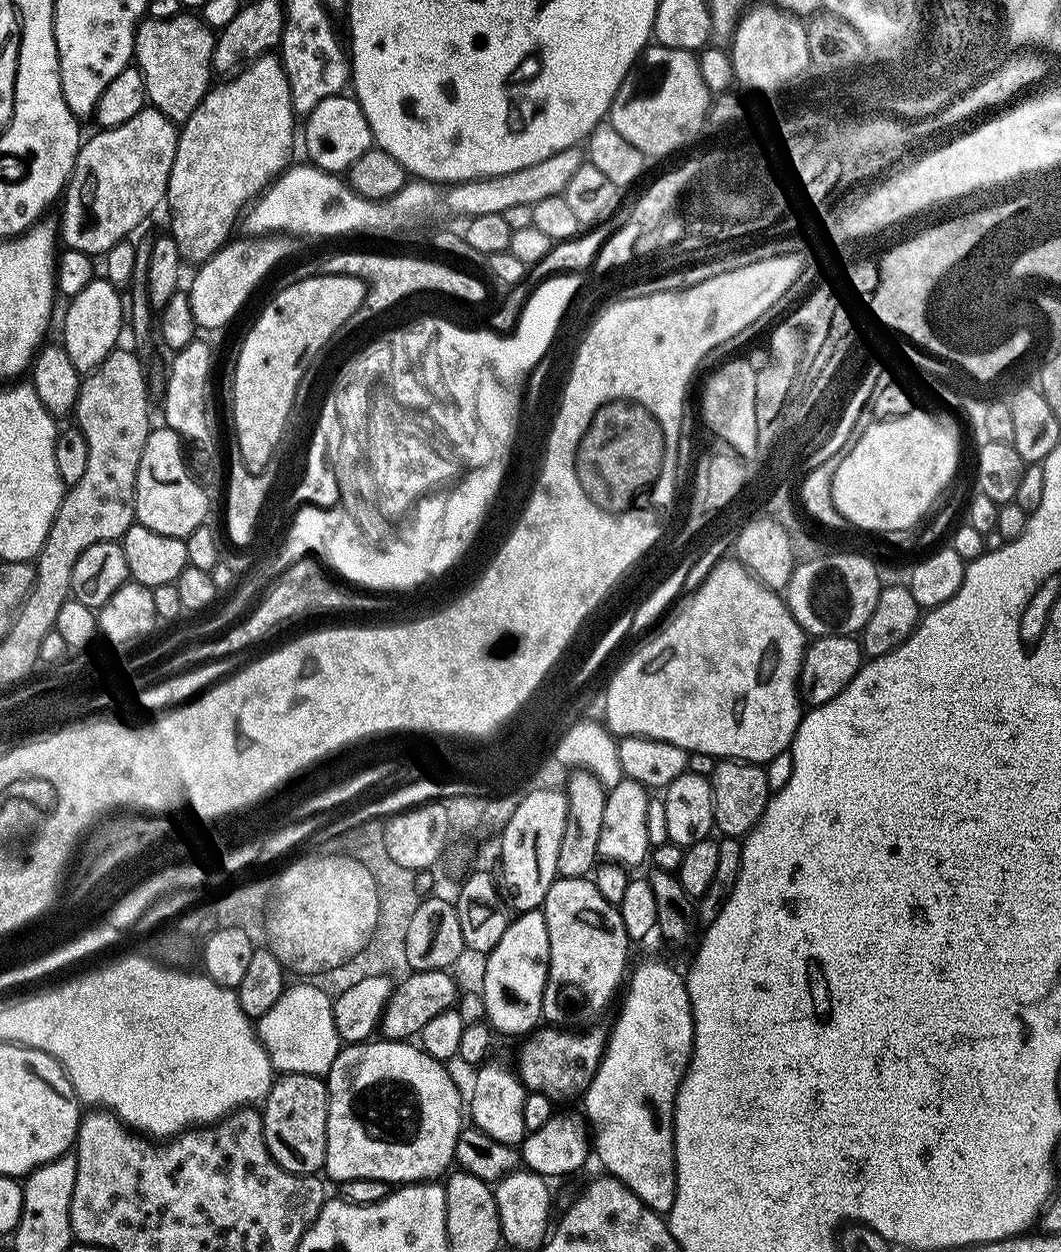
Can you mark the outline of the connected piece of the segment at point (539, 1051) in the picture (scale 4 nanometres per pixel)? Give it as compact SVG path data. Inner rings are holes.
M559 1026L537 1027L520 1048L518 1075L524 1087L529 1092L546 1094L546 1098L553 1102L572 1100L575 1096L577 1099L590 1086L608 1042L608 1032L596 1027L600 1026L588 1026L583 1030Z

